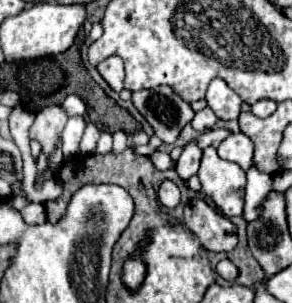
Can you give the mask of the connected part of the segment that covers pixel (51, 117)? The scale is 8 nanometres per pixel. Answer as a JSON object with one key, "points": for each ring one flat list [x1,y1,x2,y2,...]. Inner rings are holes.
{"points":[[47,106,47,108,37,112,35,122,29,128,29,138,37,140,41,144,43,154,47,158,47,168,49,168,49,172,53,172,53,176,59,172,61,164,51,162,49,158,51,158,51,154,55,150,55,144,61,138,65,122,67,122,67,114,61,110,61,106]]}

